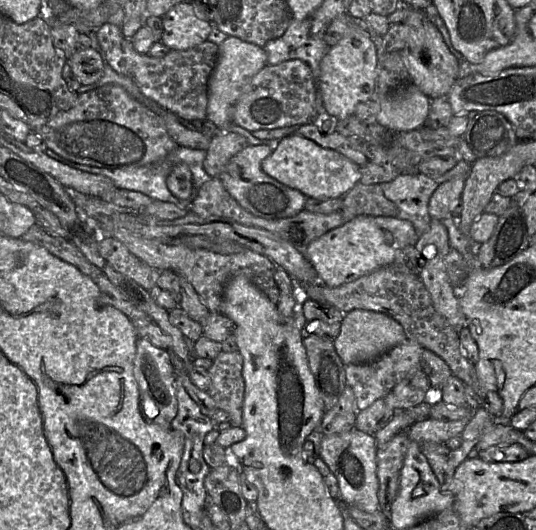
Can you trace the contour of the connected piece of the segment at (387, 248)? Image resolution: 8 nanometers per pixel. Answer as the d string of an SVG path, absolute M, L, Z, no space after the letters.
M359 215L314 239L305 248L304 255L315 268L322 284L337 287L391 265L397 253L408 245L415 246L418 238L409 220Z

